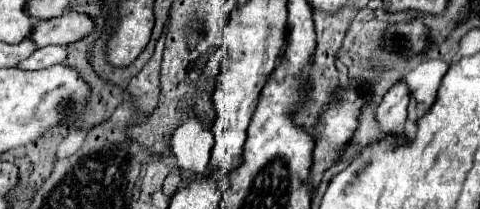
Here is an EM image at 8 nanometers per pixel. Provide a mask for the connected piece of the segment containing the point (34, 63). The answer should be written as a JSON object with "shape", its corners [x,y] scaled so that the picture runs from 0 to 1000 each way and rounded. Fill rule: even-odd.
{"shape":[[[100,215],[67,254],[54,292],[46,292],[38,321],[46,330],[96,330],[121,301],[138,292],[138,215]]]}

